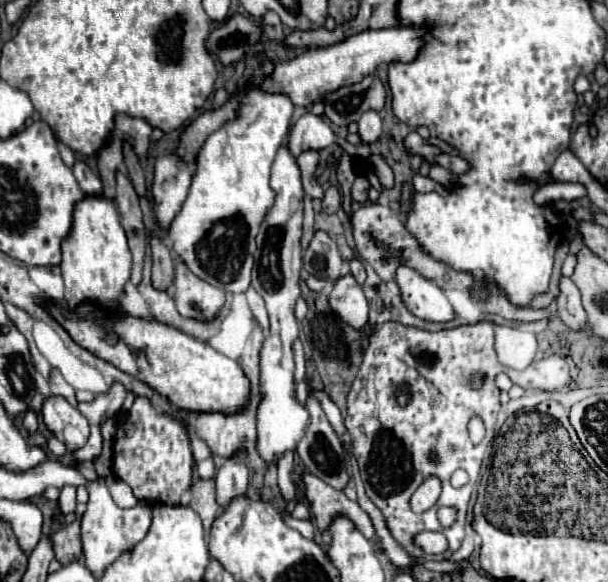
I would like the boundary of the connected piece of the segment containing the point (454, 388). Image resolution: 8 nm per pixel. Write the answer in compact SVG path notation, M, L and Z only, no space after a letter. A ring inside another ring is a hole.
M486 321L436 333L404 327L402 323L384 323L370 337L360 371L348 393L348 415L344 423L368 497L384 513L386 523L398 543L402 543L414 557L440 561L448 559L462 545L466 509L474 487L472 483L480 477L482 457L486 443L494 435L500 407L500 389L494 385L498 373L508 373L510 379L522 379L524 387L556 391L562 389L568 381L568 363L562 357L552 355L534 361L524 371L506 369L498 363L494 353L494 325ZM476 371L484 373L486 379L482 389L472 391L466 385L466 379ZM400 381L406 381L412 391L412 401L408 407L400 407L394 401L394 389ZM472 415L480 415L488 427L488 437L480 445L474 445L466 437L466 425ZM456 469L466 469L470 475L470 483L460 489L450 485L450 477ZM428 475L438 475L442 479L442 495L430 511L418 515L410 509L408 501ZM440 507L456 509L456 521L448 529L440 525L436 515ZM422 531L446 533L450 549L444 555L426 555L420 547L414 545L414 537Z

